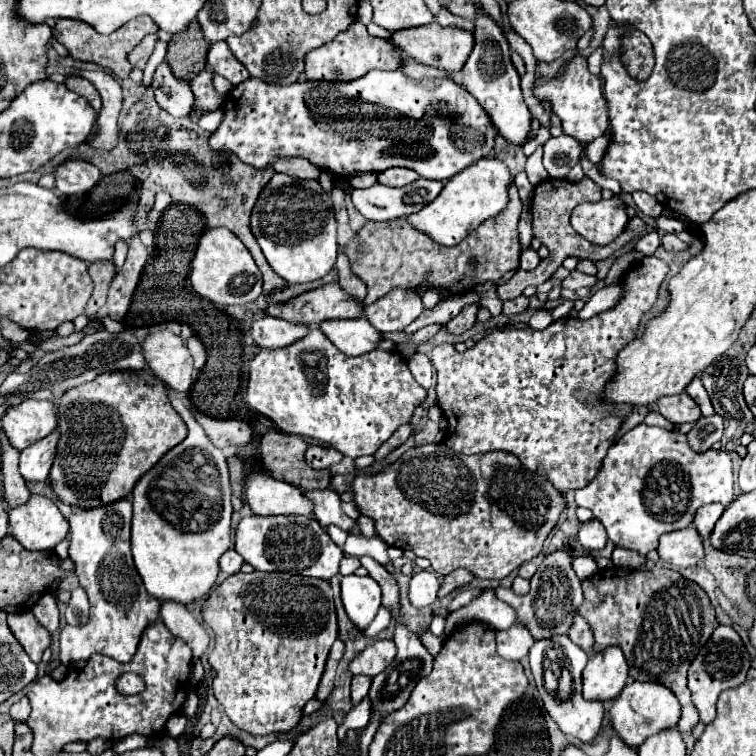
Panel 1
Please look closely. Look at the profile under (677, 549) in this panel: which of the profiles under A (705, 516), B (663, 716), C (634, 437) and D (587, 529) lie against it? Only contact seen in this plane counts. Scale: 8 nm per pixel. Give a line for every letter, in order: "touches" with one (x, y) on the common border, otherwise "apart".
A: touches (697, 531)
B: apart
C: touches (671, 531)
D: apart

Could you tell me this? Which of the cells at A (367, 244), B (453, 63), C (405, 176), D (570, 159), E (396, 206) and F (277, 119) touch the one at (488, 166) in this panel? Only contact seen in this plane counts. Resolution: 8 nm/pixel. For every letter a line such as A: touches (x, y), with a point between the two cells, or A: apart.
A: touches (468, 234)
B: apart
C: apart
D: apart
E: touches (429, 203)
F: touches (465, 168)

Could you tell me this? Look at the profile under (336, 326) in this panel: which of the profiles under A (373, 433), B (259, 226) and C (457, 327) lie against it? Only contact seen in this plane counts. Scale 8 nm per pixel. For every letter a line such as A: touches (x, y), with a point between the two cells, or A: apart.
A: touches (341, 350)
B: apart
C: apart

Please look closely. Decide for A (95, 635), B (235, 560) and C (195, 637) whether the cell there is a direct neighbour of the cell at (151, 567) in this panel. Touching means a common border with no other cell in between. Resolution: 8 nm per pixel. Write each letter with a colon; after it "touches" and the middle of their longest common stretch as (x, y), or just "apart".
A: touches (133, 559)
B: touches (221, 557)
C: touches (175, 602)

